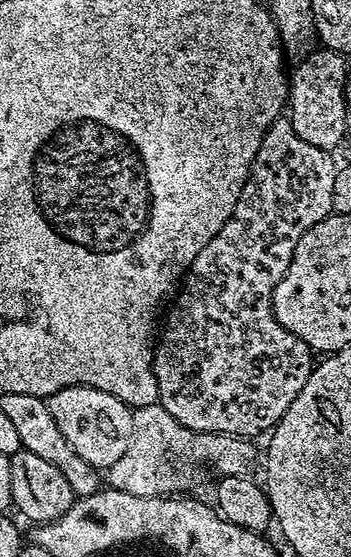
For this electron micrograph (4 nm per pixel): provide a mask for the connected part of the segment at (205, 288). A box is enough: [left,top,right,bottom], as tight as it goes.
[150,122,334,436]

